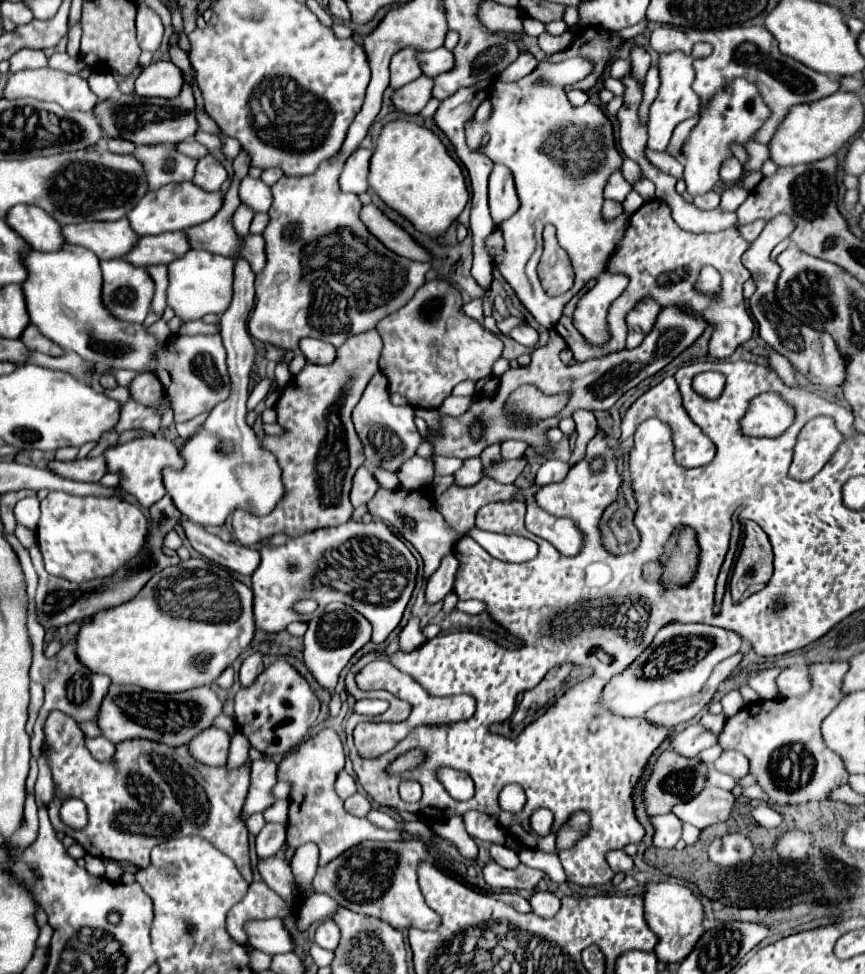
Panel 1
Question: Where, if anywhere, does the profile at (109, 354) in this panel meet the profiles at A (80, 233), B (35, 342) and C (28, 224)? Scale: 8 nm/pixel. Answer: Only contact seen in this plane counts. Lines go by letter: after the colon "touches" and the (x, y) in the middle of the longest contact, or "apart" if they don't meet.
A: touches (85, 248)
B: touches (48, 337)
C: touches (49, 251)

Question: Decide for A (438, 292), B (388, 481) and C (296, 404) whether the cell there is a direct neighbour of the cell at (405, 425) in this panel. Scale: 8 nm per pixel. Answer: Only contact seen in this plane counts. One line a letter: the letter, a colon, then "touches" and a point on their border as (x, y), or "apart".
A: touches (387, 380)
B: touches (383, 469)
C: touches (353, 422)

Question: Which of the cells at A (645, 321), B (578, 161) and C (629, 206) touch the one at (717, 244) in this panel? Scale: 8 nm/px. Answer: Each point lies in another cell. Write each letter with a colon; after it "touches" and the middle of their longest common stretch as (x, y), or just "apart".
A: touches (633, 308)
B: touches (594, 286)
C: touches (636, 210)

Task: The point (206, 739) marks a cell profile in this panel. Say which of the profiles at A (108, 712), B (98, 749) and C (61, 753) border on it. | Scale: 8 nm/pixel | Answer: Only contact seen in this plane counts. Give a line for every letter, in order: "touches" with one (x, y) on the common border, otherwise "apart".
A: touches (199, 732)
B: apart
C: touches (199, 760)

